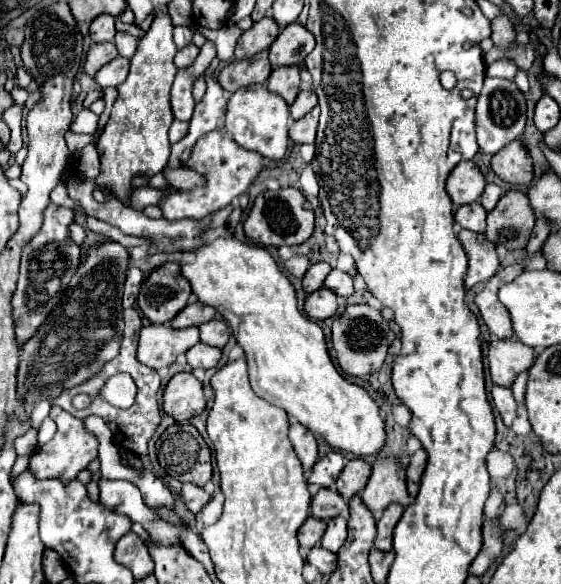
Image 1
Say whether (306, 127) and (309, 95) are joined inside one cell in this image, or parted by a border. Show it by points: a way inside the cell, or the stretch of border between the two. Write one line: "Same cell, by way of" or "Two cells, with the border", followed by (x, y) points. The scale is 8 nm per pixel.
Two cells, with the border (291, 121), (300, 120), (303, 116), (305, 116), (305, 114), (307, 114), (307, 112), (310, 112), (316, 105), (318, 105)

